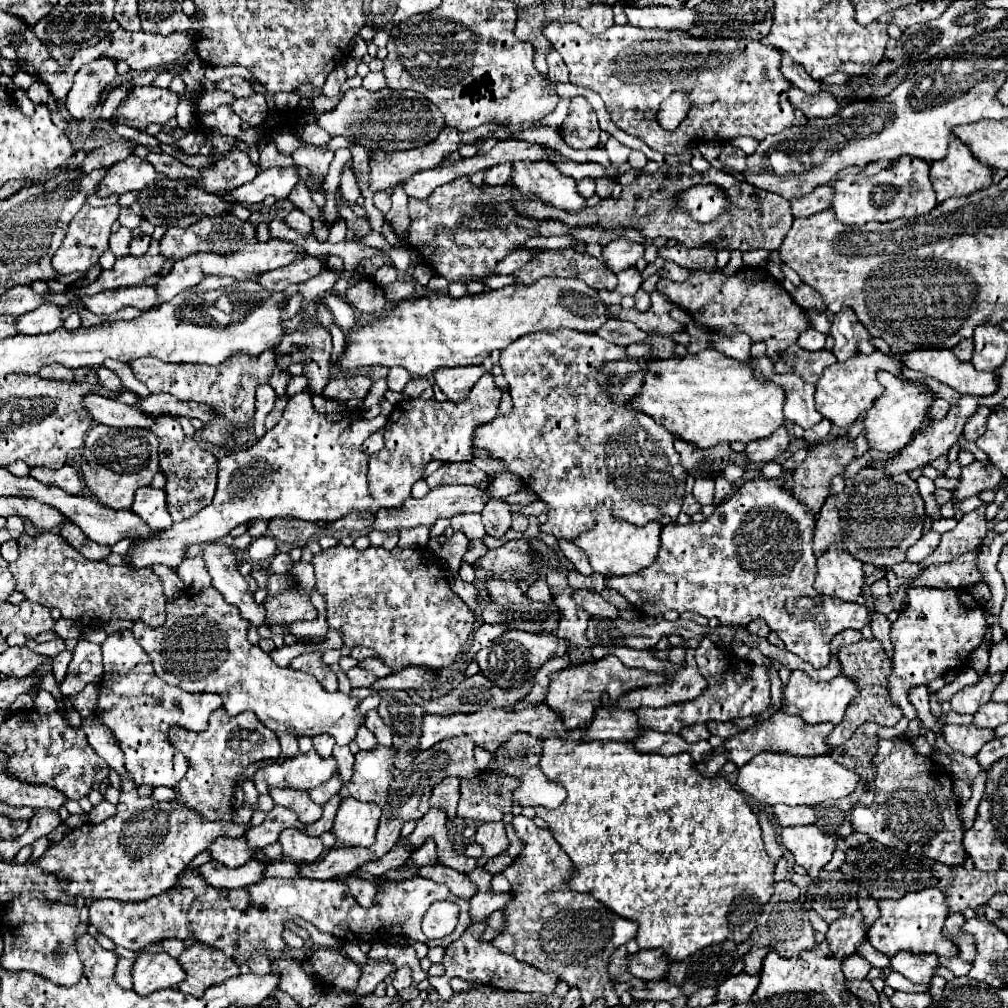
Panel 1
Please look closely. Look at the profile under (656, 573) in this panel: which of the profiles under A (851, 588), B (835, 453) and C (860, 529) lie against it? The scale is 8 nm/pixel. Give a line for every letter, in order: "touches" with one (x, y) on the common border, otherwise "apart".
A: touches (823, 594)
B: touches (803, 504)
C: touches (812, 537)

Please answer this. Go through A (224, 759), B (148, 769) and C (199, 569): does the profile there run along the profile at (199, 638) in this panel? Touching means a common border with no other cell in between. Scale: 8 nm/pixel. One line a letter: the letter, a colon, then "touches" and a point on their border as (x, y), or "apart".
A: touches (254, 714)
B: touches (167, 682)
C: touches (199, 591)

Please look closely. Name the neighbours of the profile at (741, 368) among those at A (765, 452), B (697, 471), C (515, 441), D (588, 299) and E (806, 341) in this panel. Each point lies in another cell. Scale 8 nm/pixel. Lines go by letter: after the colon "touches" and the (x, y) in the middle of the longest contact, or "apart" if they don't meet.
A: touches (765, 437)
B: touches (702, 447)
C: touches (646, 413)
D: apart
E: apart

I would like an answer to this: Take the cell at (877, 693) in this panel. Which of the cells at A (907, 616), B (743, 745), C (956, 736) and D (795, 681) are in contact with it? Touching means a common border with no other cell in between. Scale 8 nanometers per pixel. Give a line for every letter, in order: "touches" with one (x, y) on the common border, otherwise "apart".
A: touches (890, 693)
B: touches (826, 737)
C: apart
D: touches (852, 699)

